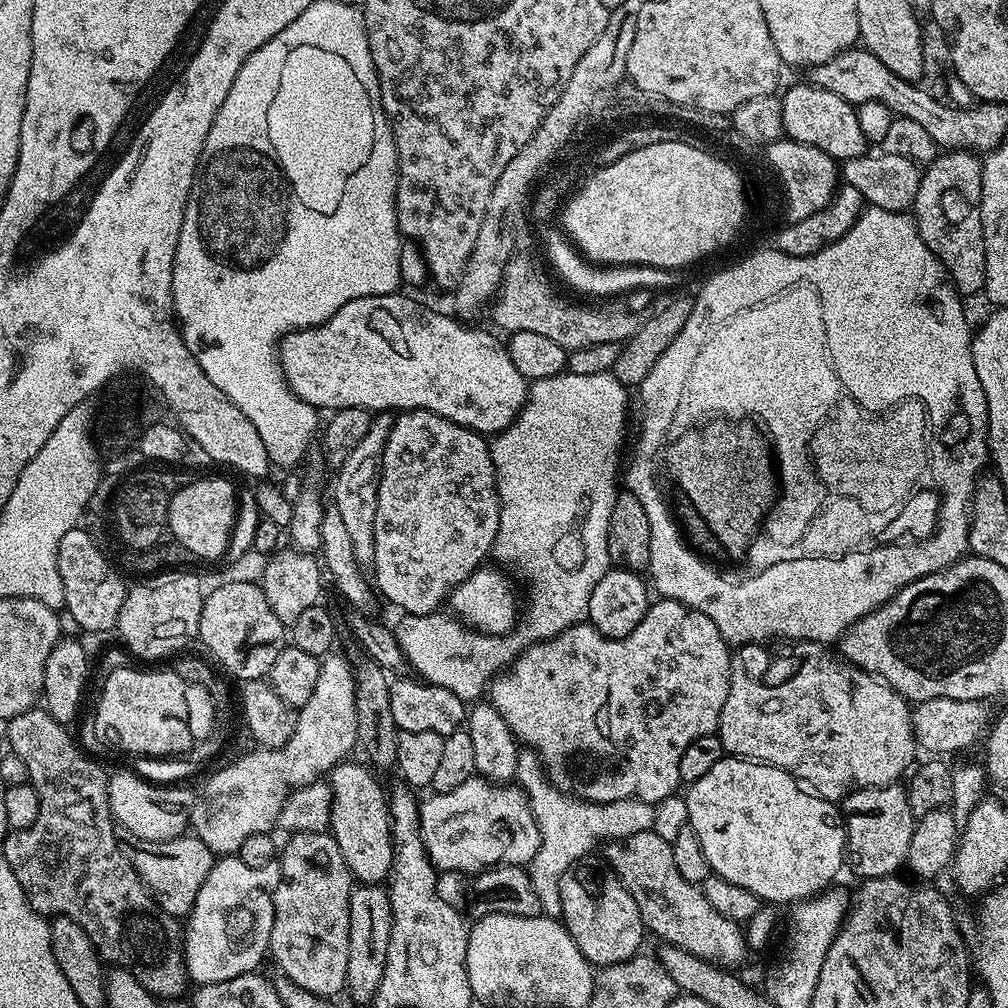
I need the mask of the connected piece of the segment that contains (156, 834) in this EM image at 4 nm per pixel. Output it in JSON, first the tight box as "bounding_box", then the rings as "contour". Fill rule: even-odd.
{"bounding_box":[108,770,197,842],"contour":[[[131,770],[112,772],[108,777],[108,797],[112,819],[119,827],[130,834],[138,834],[138,838],[146,838],[150,842],[173,840],[189,831],[192,819],[192,808],[197,797],[192,796],[188,786],[173,786],[168,782],[143,780]]]}

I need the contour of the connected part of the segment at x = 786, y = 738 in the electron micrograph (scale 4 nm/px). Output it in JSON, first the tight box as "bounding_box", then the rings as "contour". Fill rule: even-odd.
{"bounding_box":[718,640,918,802],"contour":[[[812,640],[775,646],[764,642],[741,644],[732,652],[732,681],[722,706],[718,735],[727,755],[772,764],[789,772],[809,792],[833,802],[843,801],[859,788],[897,783],[899,776],[913,767],[912,759],[918,753],[909,701],[877,676],[855,668],[831,647]]]}

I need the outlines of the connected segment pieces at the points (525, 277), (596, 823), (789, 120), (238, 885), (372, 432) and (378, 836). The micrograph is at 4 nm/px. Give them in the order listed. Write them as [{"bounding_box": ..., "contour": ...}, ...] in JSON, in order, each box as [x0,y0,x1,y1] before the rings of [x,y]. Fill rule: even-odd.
[{"bounding_box":[490,255,642,350],"contour":[[[513,255],[508,261],[500,291],[490,304],[492,320],[501,328],[501,333],[530,330],[534,334],[546,334],[546,338],[558,342],[558,346],[565,350],[573,350],[588,344],[620,344],[631,339],[642,325],[639,306],[631,304],[628,298],[604,298],[599,302],[579,304],[578,301],[555,292],[552,289],[553,277],[547,271],[544,273],[530,257],[520,255]]]},{"bounding_box":[515,750,657,918],"contour":[[[521,750],[518,754],[515,783],[528,795],[530,808],[540,831],[538,854],[534,854],[531,864],[527,865],[528,877],[538,894],[540,911],[543,915],[559,918],[562,914],[560,901],[560,879],[575,860],[589,855],[599,840],[611,842],[624,840],[630,834],[642,834],[653,827],[657,809],[645,800],[615,800],[609,804],[592,804],[558,791],[548,783],[544,766],[539,756],[531,750]]]},{"bounding_box":[780,83,870,162],"contour":[[[803,83],[786,89],[780,96],[784,136],[806,146],[818,146],[818,150],[830,154],[837,162],[858,158],[867,153],[870,143],[863,136],[854,105],[838,98],[838,94],[830,94],[830,90],[822,90],[814,83]]]},{"bounding_box":[183,854,280,985],"contour":[[[224,854],[213,863],[198,898],[194,898],[192,913],[186,918],[183,929],[184,962],[188,965],[188,979],[193,985],[217,984],[230,978],[238,978],[247,972],[255,972],[261,966],[264,956],[269,955],[270,934],[274,926],[274,902],[272,895],[278,890],[280,865],[273,862],[266,866],[246,866],[239,855]]]},{"bounding_box":[331,412,393,566],"contour":[[[392,412],[373,415],[370,430],[366,430],[362,442],[354,446],[354,451],[346,458],[346,462],[342,462],[342,466],[334,472],[336,481],[332,484],[331,503],[346,525],[350,543],[354,545],[354,558],[358,558],[361,566],[371,565],[374,558],[374,522],[378,519],[378,486],[382,474],[382,458],[386,442],[390,438],[393,419]]]},{"bounding_box":[330,763,392,884],"contour":[[[352,763],[339,764],[330,773],[330,835],[338,842],[338,850],[342,850],[346,866],[360,884],[384,884],[392,870],[392,822],[388,819],[386,788],[371,776],[373,773],[363,763]]]}]

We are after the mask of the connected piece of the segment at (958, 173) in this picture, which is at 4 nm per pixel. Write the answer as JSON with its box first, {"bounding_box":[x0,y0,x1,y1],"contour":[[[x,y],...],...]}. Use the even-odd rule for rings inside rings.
{"bounding_box":[914,150,986,298],"contour":[[[948,150],[940,154],[923,169],[914,205],[916,229],[922,234],[922,242],[946,266],[952,285],[961,297],[968,298],[983,293],[986,282],[986,246],[982,234],[980,195],[982,194],[982,163],[979,155],[963,150]]]}

